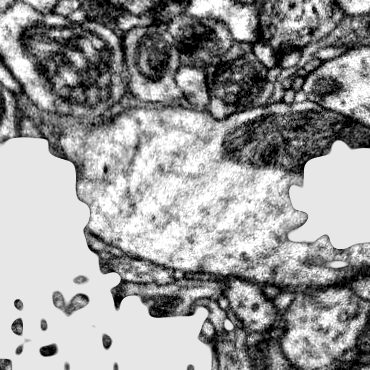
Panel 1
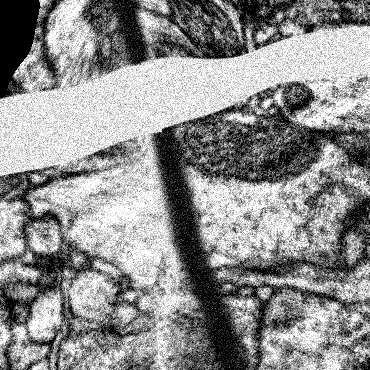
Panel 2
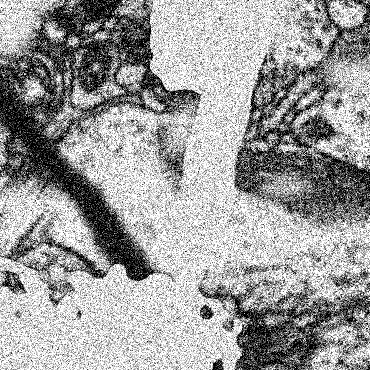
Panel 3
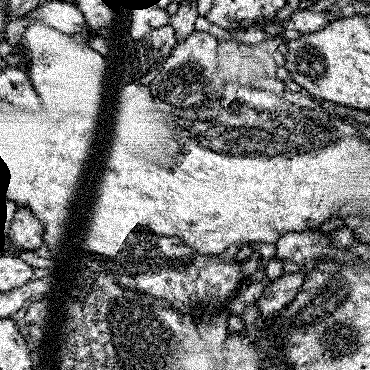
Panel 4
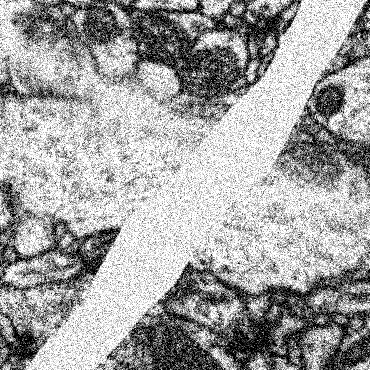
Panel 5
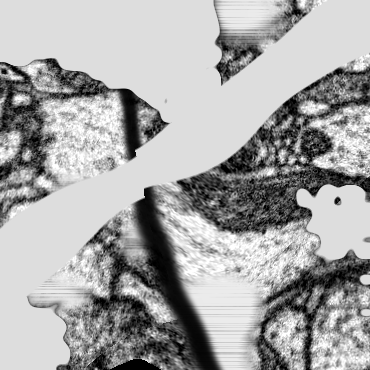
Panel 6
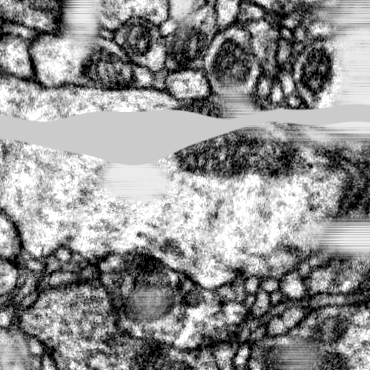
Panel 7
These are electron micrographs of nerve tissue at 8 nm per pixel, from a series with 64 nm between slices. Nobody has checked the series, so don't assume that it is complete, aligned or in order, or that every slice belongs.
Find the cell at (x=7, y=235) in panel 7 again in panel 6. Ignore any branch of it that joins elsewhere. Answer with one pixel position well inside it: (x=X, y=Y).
(x=0, y=152)

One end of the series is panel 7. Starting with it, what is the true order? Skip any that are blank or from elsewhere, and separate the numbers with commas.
7, 4, 5, 2, 6, 1, 3

